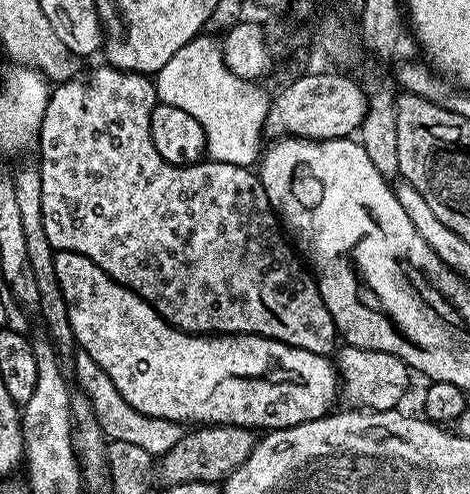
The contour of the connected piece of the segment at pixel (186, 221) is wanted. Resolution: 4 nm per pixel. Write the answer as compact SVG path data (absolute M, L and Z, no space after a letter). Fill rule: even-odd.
M107 63L101 65L101 69L94 70L89 77L81 75L70 81L59 82L49 92L46 111L42 115L42 127L38 138L38 150L40 149L38 168L42 179L42 219L46 227L46 237L50 239L53 249L86 255L86 259L102 267L102 271L110 274L119 285L133 289L138 296L152 302L153 307L174 328L184 333L193 335L257 333L260 337L273 337L282 343L311 353L331 354L338 345L334 319L322 299L319 287L316 286L315 276L309 272L305 262L298 256L297 250L290 244L259 176L251 168L234 163L218 163L211 159L204 159L195 165L172 165L166 159L162 159L150 135L146 105L144 109L143 103L140 102L152 103L157 100L153 78L142 73L127 73L125 69L113 69Z

